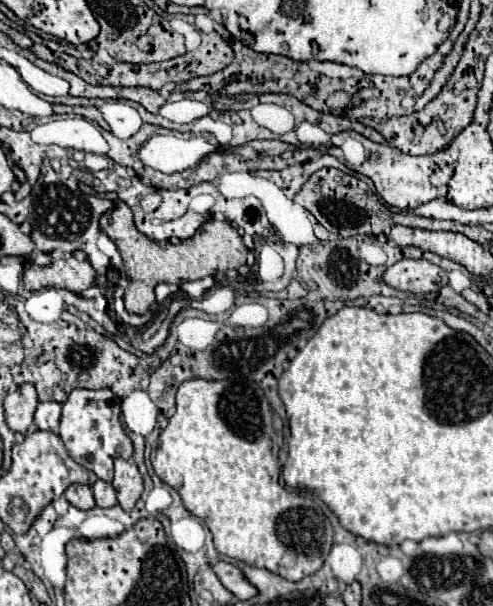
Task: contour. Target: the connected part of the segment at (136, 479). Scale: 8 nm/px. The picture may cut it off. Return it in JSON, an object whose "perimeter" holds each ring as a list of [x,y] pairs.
{"perimeter":[[[116,458],[114,460],[112,486],[116,488],[120,506],[126,512],[130,512],[134,508],[134,504],[138,502],[138,498],[142,496],[142,490],[144,490],[144,482],[142,482],[142,476],[138,472],[138,466],[134,462],[124,460],[124,458]]]}

